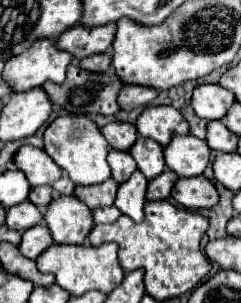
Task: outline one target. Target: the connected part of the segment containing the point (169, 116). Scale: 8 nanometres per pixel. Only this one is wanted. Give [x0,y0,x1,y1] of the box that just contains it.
[135,105,189,147]

